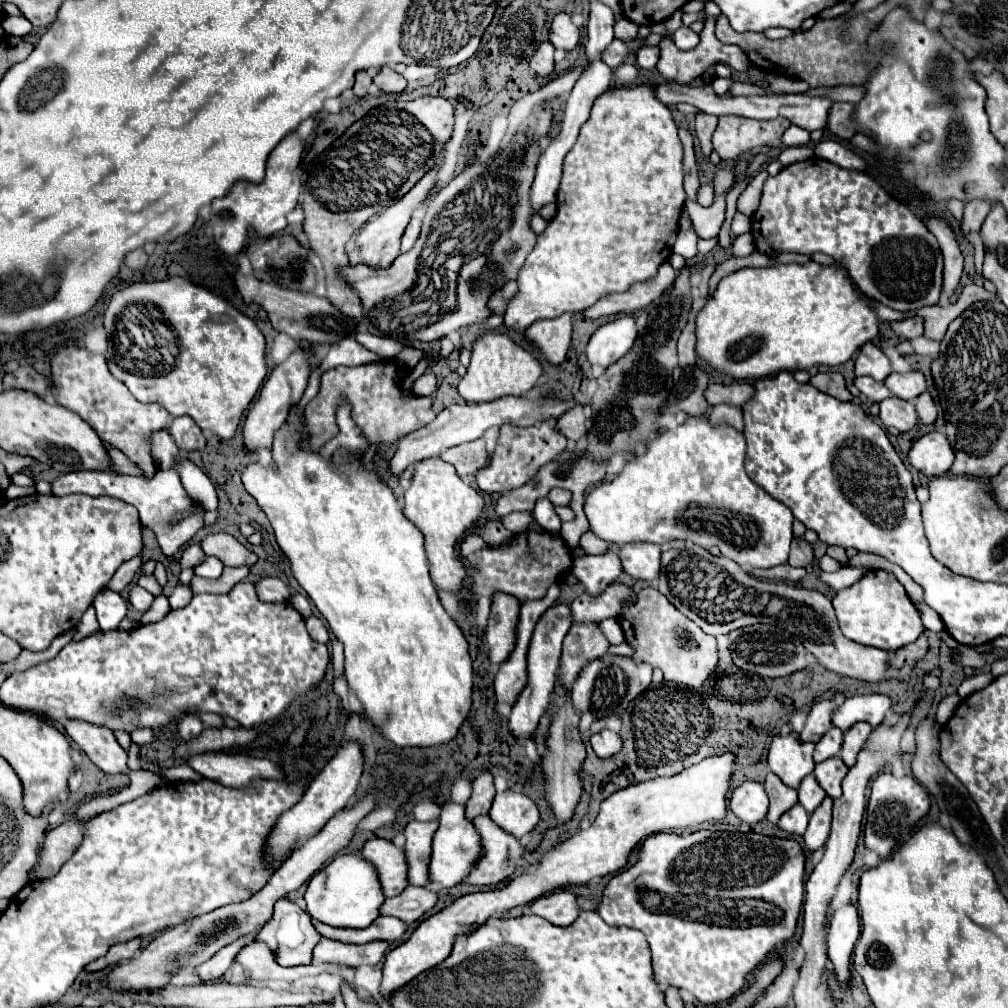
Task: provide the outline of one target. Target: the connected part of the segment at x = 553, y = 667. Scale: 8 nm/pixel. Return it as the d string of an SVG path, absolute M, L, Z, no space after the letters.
M554 605L542 615L542 619L538 621L538 625L534 629L530 651L528 651L528 685L520 693L518 703L512 707L512 715L508 721L510 733L516 739L530 739L534 735L534 731L538 729L540 717L548 711L550 695L554 691L554 683L556 683L556 675L558 675L558 667L560 667L562 639L568 633L570 625L572 625L570 605Z

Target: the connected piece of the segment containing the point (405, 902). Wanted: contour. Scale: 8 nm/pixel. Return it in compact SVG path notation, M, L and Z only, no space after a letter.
M408 885L404 889L404 893L386 899L384 905L380 907L380 913L398 917L410 925L410 923L418 921L426 911L430 911L436 905L436 901L438 901L436 891L432 891L428 887Z

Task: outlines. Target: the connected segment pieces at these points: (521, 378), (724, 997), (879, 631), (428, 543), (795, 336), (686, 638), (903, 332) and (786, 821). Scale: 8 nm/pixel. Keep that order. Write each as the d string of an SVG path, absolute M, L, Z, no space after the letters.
M482 333L472 345L472 359L468 373L462 377L458 391L470 403L484 403L504 395L526 395L542 375L542 367L534 353L514 343L506 333Z
M696 831L696 833L658 833L652 835L644 841L640 849L640 861L632 865L630 869L620 871L616 877L610 879L608 887L604 889L598 913L608 925L624 925L632 929L640 929L646 935L646 941L652 949L652 965L654 965L654 977L656 981L668 981L678 989L690 991L698 1001L706 1005L716 1005L720 1001L730 1001L736 993L742 991L746 977L760 967L774 949L784 945L796 931L796 919L800 915L802 899L804 899L804 851L794 839L776 839L776 837L766 837L758 833L726 833L726 831Z
M868 571L852 587L840 589L832 605L836 609L842 635L862 645L878 647L884 651L896 651L900 647L914 643L918 635L924 631L920 615L910 597L906 595L902 583L886 571Z
M440 457L414 463L414 477L410 481L410 487L404 499L406 499L404 515L424 535L424 547L426 547L430 577L434 585L438 589L456 593L466 575L466 569L458 559L456 545L460 543L464 531L478 521L478 515L482 513L482 507L484 507L484 499L478 495L476 489L472 489L458 477L456 469L450 463L442 461Z
M808 261L804 265L744 267L730 273L718 283L704 309L696 317L696 353L708 361L716 371L728 373L736 379L760 379L778 371L810 369L812 365L842 365L854 351L872 341L880 331L880 319L872 305L868 305L848 279L846 267L820 265Z
M654 587L642 589L638 593L638 601L628 603L618 619L624 629L626 641L634 647L632 659L650 663L652 667L660 667L666 681L686 687L702 687L714 673L718 663L716 639L712 635L706 635L694 621L684 617Z
M910 317L898 323L892 323L892 329L896 335L906 337L906 339L916 339L924 333L924 321L920 317Z
M796 803L790 811L786 811L780 821L778 821L778 827L788 831L790 835L804 835L806 827L808 827L808 813Z

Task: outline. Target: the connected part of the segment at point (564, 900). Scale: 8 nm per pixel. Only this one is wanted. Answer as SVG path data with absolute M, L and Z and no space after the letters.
M568 889L552 891L550 895L544 895L530 903L526 913L540 915L548 919L554 925L568 925L578 917L578 895Z

